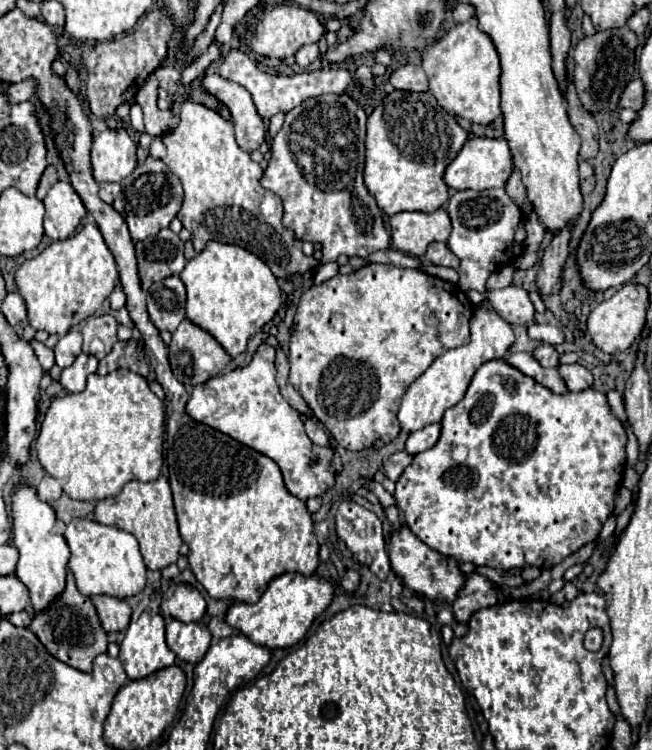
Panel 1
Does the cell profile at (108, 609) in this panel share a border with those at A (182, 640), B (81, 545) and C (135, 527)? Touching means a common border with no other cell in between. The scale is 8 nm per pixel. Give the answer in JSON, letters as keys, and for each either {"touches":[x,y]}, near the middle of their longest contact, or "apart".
{"A":"apart","B":{"touches":[108,594]},"C":"apart"}

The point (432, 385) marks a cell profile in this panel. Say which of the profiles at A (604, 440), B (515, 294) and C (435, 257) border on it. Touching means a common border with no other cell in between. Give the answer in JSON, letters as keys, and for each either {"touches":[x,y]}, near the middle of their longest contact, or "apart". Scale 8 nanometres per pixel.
{"A":{"touches":[469,385]},"B":{"touches":[497,312]},"C":"apart"}

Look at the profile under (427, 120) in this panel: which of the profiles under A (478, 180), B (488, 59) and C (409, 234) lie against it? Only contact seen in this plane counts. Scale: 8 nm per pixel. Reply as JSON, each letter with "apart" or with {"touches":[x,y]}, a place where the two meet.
{"A":{"touches":[449,164]},"B":{"touches":[440,104]},"C":{"touches":[417,210]}}

